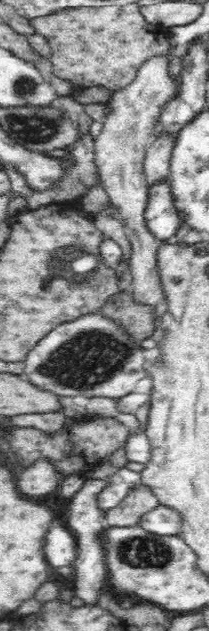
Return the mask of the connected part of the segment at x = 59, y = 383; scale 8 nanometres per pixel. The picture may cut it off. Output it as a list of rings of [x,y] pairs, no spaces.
[[[82,314],[53,328],[39,341],[27,352],[23,372],[30,383],[44,391],[62,396],[102,396],[118,400],[130,394],[139,380],[146,376],[144,362],[150,354],[110,318]]]

